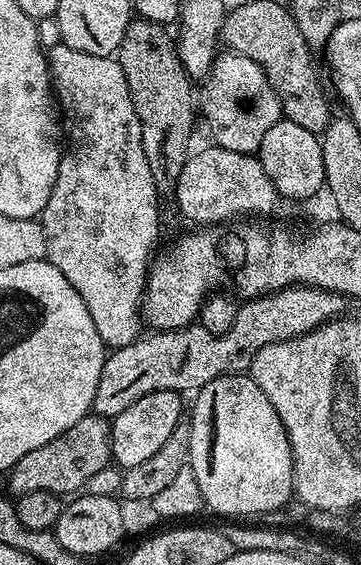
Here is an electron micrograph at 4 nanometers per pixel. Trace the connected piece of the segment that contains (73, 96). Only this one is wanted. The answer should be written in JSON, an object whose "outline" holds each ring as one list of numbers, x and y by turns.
{"outline":[[63,42,46,48,45,54,55,98,65,116,65,131,66,134,67,131,71,134,71,140,68,143,66,140,65,143,63,159,59,163,57,181,53,185,53,193,49,193,49,201,41,216,45,245,47,246,45,258,48,263,61,269,65,281,69,281,69,285,73,285,73,289,77,289,77,293,81,293,81,301,85,301,85,309,89,309,89,317,93,317,93,325,97,325,97,333,101,333,104,347,108,349,124,347,133,342,134,339,140,338,145,327,145,320,141,314,143,292,147,290,147,273,151,270,153,256,156,254,155,242,159,239,159,198,161,198,161,192,153,181,153,173,149,173,149,161,145,161,145,145,141,145,141,121,137,117,137,109,133,109,133,97,129,93,129,81,125,81,125,73,121,69,118,58,110,55,81,53,81,49,73,49]]}

